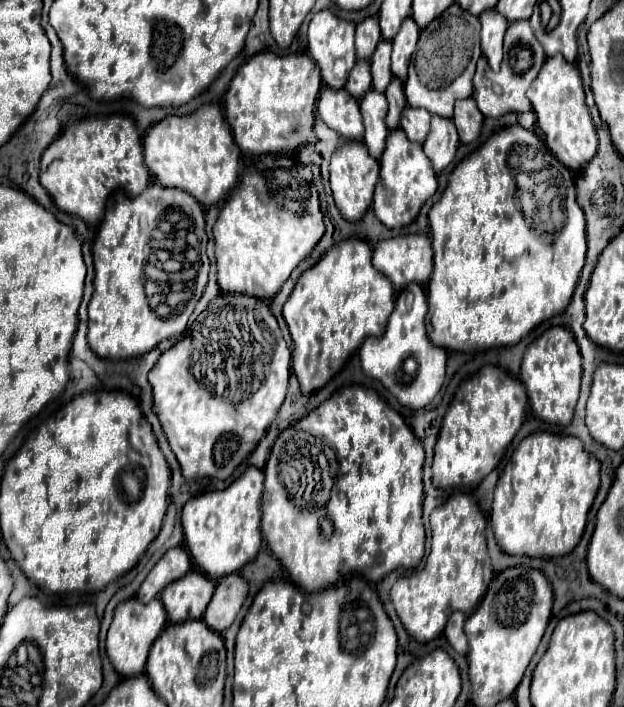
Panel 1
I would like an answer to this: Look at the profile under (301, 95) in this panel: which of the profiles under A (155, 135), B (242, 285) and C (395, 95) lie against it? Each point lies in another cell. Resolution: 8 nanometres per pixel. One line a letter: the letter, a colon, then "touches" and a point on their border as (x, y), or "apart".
A: touches (231, 131)
B: touches (275, 152)
C: apart

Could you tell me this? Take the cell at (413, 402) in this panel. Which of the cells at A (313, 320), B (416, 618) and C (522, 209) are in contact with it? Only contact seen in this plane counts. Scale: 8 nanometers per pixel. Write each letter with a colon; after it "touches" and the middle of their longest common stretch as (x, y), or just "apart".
A: touches (383, 330)
B: apart
C: touches (431, 340)

